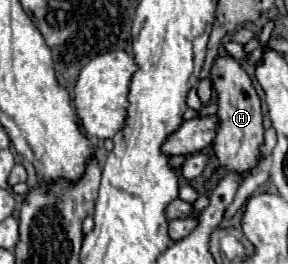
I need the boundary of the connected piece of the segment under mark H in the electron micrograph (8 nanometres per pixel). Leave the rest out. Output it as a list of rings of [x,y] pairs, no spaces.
[[[230,55],[218,57],[214,61],[210,81],[212,81],[212,89],[216,91],[216,101],[218,101],[216,115],[220,115],[220,131],[216,131],[216,139],[212,143],[214,153],[220,159],[220,165],[224,165],[228,171],[244,173],[256,165],[258,147],[264,141],[260,97],[252,85],[252,79],[244,71],[244,67]]]

